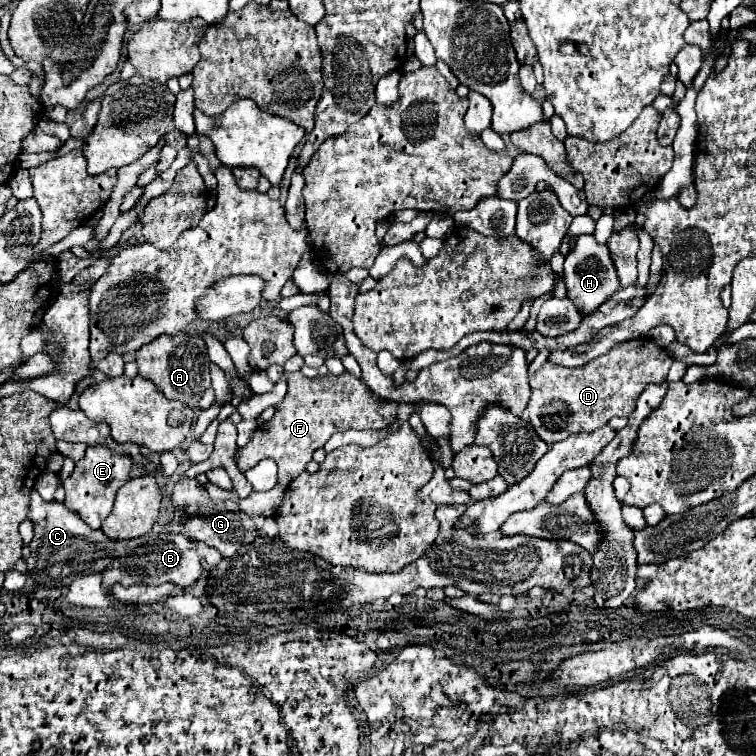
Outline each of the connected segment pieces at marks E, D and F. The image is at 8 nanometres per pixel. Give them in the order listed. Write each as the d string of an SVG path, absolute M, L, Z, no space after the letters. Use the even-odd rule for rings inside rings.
M89 446L85 458L77 462L73 474L63 482L63 488L67 492L65 506L79 514L87 526L99 530L107 514L111 514L113 510L117 490L131 480L131 470L133 470L131 456L107 450L107 446Z
M651 338L619 342L603 358L599 356L579 370L545 362L529 378L531 400L523 418L547 444L555 444L577 432L593 432L613 416L629 416L635 410L639 394L649 384L663 384L667 380L671 364L669 350L657 346Z
M347 370L339 376L327 372L325 376L307 378L301 372L287 376L287 396L275 406L275 416L261 424L251 442L237 452L237 468L241 472L257 466L263 458L273 458L279 466L279 484L287 488L307 466L313 452L323 448L325 442L337 432L347 428L383 430L397 420L397 402L374 399L359 379ZM309 394L317 394L309 396Z

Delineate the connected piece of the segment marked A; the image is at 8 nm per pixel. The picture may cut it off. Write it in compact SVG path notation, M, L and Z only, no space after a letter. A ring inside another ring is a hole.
M185 332L175 336L163 334L137 350L137 366L139 366L139 376L151 380L163 392L165 398L179 400L191 408L197 406L203 392L211 386L209 356L201 336L189 336Z

